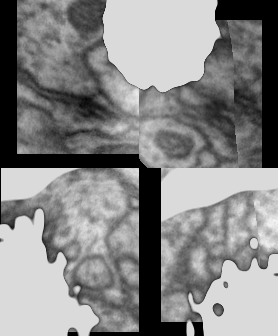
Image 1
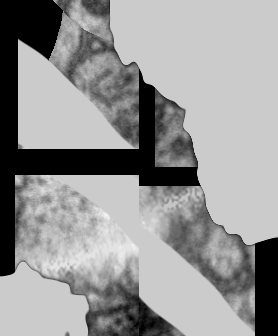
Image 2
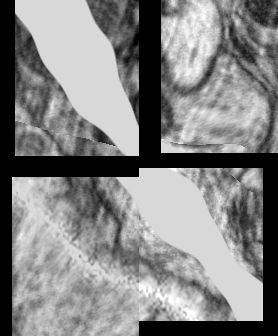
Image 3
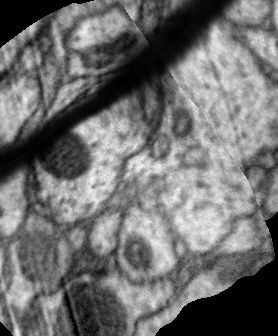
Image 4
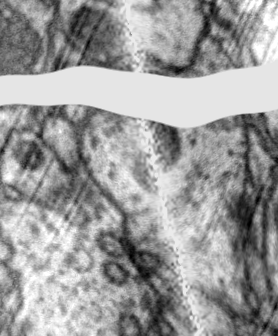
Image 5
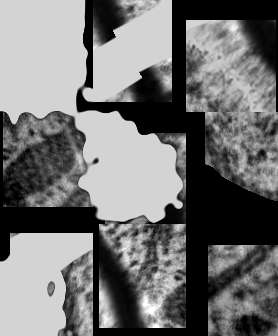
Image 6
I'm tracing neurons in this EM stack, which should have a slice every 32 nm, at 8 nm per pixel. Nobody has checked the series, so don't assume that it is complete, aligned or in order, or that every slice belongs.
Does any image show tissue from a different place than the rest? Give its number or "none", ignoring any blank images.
6

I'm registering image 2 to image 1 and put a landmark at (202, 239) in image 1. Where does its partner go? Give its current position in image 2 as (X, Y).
(126, 332)

